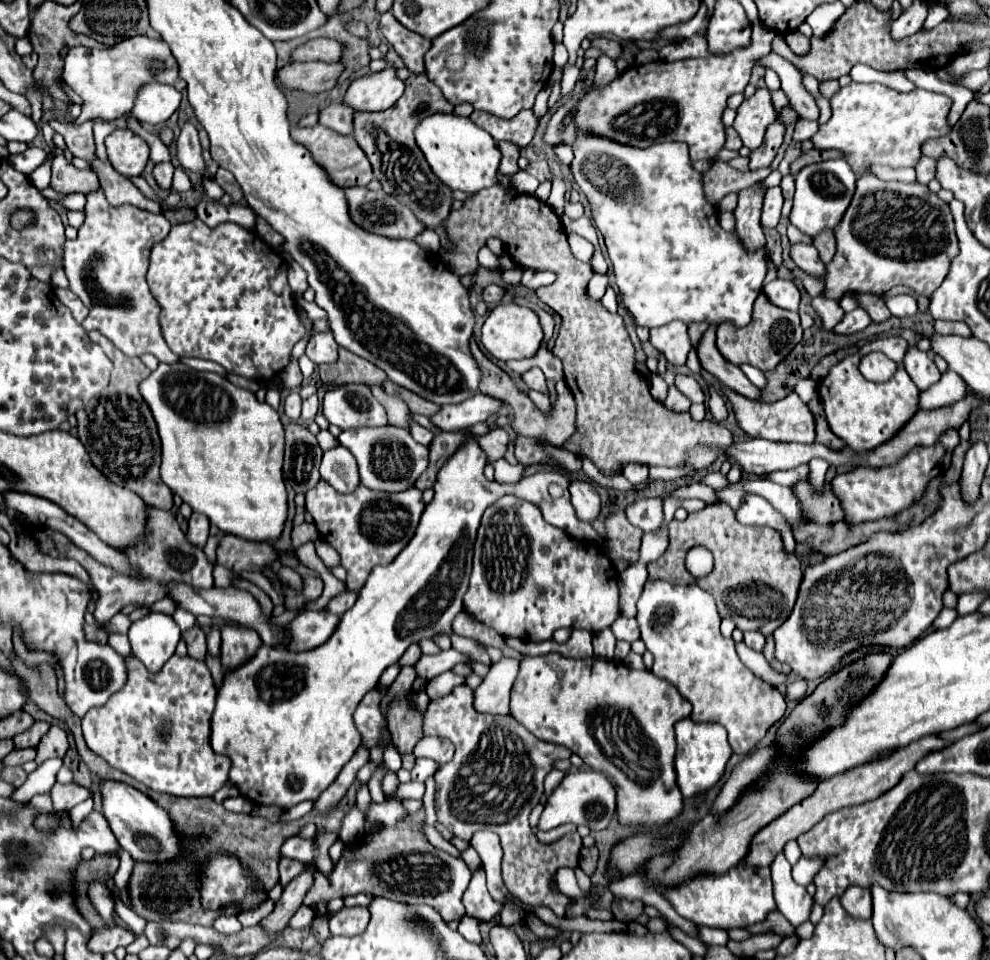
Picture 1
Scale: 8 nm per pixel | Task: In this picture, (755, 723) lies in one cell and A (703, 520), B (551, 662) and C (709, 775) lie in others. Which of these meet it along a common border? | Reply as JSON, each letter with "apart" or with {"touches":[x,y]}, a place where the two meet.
{"A":{"touches":[692,584]},"B":{"touches":[675,687]},"C":{"touches":[717,723]}}

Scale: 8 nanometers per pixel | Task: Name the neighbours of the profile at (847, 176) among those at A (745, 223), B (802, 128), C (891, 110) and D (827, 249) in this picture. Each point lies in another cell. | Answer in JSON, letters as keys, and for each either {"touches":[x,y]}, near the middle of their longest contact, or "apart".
{"A":"apart","B":"apart","C":{"touches":[851,166]},"D":{"touches":[823,229]}}

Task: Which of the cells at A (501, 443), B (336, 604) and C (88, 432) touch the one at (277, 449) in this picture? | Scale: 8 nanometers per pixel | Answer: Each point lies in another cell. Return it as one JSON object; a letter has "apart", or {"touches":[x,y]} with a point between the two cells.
{"A":"apart","B":"apart","C":{"touches":[157,432]}}

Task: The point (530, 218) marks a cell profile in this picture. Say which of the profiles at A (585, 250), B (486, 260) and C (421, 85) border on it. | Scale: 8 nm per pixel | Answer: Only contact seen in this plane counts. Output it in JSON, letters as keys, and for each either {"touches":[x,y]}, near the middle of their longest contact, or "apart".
{"A":{"touches":[573,254]},"B":{"touches":[478,253]},"C":{"touches":[446,217]}}

